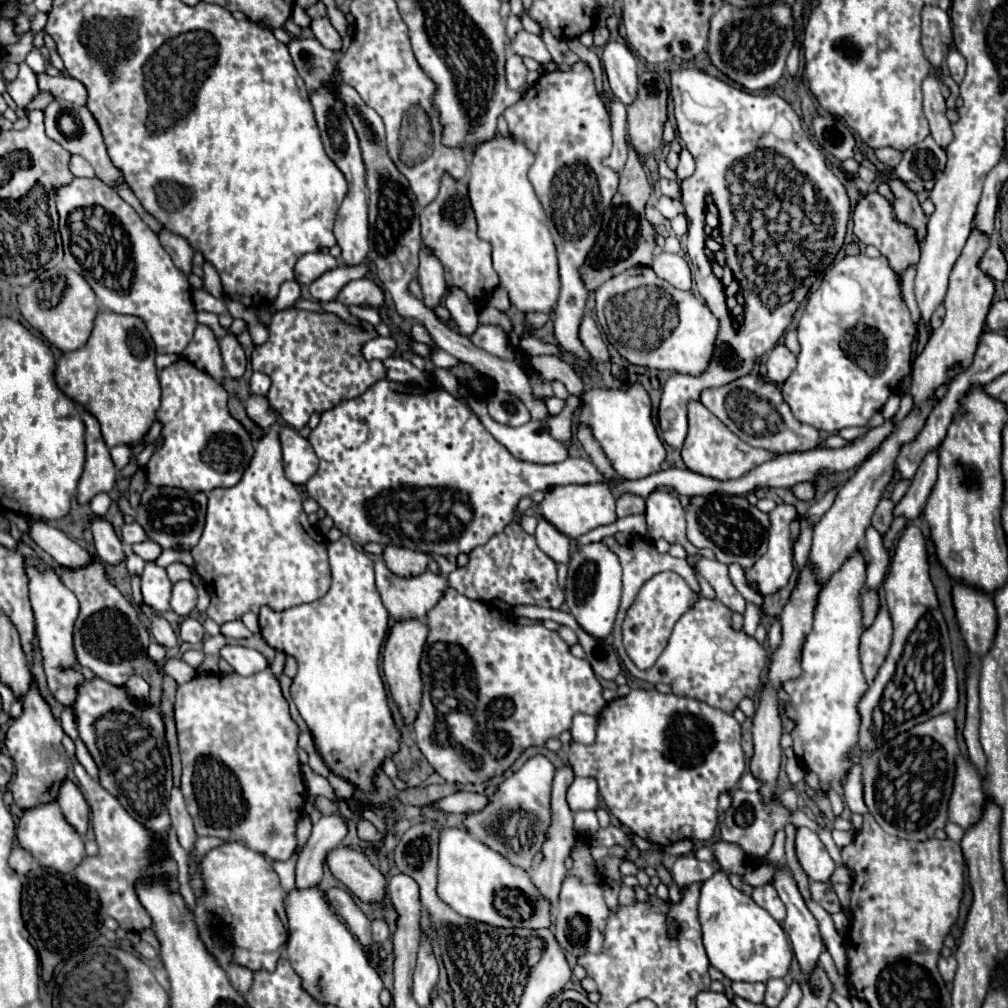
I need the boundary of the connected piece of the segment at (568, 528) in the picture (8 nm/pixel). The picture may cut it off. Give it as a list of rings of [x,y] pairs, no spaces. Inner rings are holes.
[[[594,482],[594,484],[566,484],[566,486],[554,486],[546,492],[544,502],[540,504],[538,512],[552,522],[560,532],[564,532],[566,536],[570,536],[572,540],[576,540],[578,536],[604,526],[604,524],[612,524],[618,516],[616,516],[616,498],[612,494],[612,490],[608,488],[608,484],[604,482]]]

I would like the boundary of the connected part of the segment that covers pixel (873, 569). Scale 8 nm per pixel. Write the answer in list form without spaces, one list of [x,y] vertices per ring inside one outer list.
[[[872,526],[866,530],[866,554],[868,554],[868,580],[866,580],[866,590],[868,588],[878,588],[888,572],[890,566],[890,552],[882,544],[882,536],[872,530]]]

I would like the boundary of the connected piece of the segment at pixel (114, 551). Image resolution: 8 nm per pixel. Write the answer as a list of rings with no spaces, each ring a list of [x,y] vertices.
[[[96,518],[92,522],[92,534],[94,534],[94,546],[96,546],[96,552],[98,556],[110,564],[110,566],[116,566],[120,564],[126,554],[124,554],[124,546],[120,542],[120,538],[114,534],[112,526],[102,520],[102,518]]]

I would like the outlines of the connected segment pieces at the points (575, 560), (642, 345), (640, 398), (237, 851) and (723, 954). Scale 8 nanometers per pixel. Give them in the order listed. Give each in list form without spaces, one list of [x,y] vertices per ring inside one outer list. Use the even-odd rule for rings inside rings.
[[[592,542],[588,546],[572,550],[566,580],[566,606],[584,632],[598,640],[610,636],[616,612],[620,608],[620,594],[622,594],[622,568],[616,554],[612,554],[602,542]]]
[[[634,266],[604,282],[596,290],[596,310],[608,340],[632,364],[690,376],[700,376],[710,364],[718,318],[692,292],[676,290],[648,266]]]
[[[634,384],[626,390],[588,390],[584,396],[584,422],[592,426],[594,438],[604,446],[608,460],[614,470],[626,480],[640,480],[650,474],[660,472],[660,466],[666,458],[664,444],[656,434],[656,426],[650,418],[650,398],[642,384]]]
[[[228,842],[212,848],[202,862],[204,886],[208,886],[208,898],[196,902],[194,920],[202,942],[210,954],[228,966],[228,962],[240,962],[252,972],[274,970],[284,944],[288,942],[284,890],[272,862],[240,842]]]
[[[722,870],[704,882],[698,900],[698,916],[708,960],[728,980],[768,982],[770,978],[784,978],[788,974],[792,962],[788,934],[748,894],[734,888]]]

